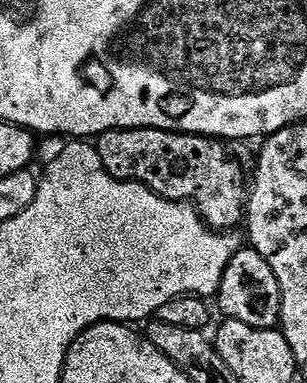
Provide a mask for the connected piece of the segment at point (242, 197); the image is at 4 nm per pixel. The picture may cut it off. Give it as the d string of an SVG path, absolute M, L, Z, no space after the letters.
M129 128L110 130L98 135L97 149L101 164L109 176L122 182L140 182L157 196L170 202L185 202L199 211L200 218L216 232L234 231L234 226L244 221L249 206L249 182L243 179L239 162L226 150L218 138L201 134L180 134L178 130L154 130L153 128Z

